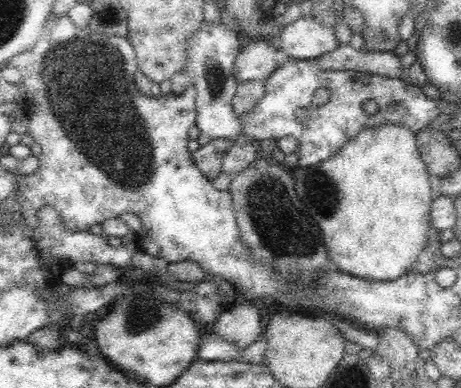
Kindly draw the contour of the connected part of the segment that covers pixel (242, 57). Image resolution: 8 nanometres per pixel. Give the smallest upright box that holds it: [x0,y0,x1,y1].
[232,39,277,84]

